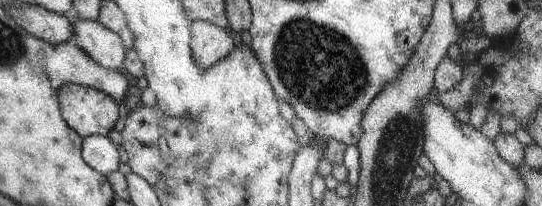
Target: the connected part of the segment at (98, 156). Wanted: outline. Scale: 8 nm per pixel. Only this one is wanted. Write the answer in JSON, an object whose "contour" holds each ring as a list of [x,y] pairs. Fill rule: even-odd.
{"contour":[[[91,135],[83,139],[82,155],[85,162],[97,172],[107,176],[119,168],[117,146],[107,136]]]}

